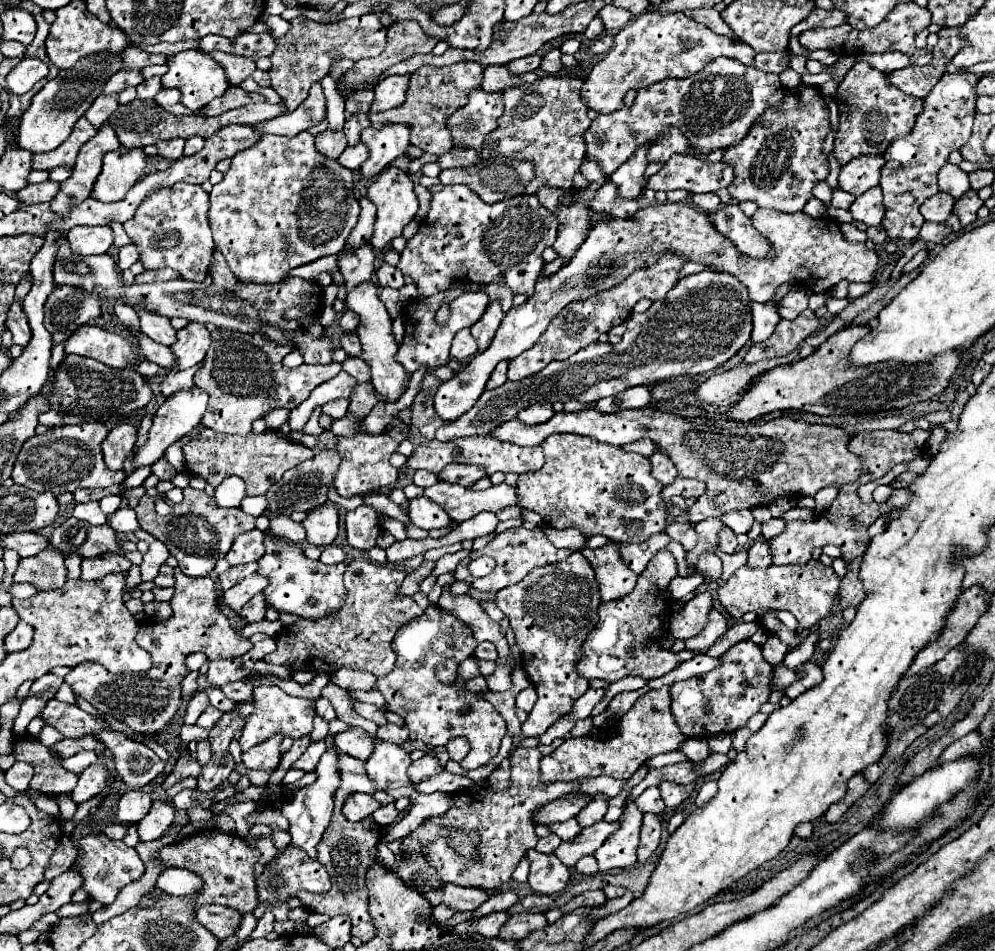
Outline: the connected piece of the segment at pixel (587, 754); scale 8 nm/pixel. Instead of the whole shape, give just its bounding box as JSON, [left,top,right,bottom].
[541,686,687,782]

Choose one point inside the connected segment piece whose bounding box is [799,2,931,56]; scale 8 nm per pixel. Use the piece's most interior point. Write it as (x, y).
(897, 32)

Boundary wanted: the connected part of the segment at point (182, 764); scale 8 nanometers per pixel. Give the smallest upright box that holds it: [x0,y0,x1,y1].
[163,750,201,788]

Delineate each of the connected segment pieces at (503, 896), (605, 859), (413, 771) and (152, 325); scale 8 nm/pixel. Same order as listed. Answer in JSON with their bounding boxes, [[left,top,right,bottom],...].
[[473,892,517,918],[595,800,643,872],[409,754,443,784],[135,304,177,346]]

